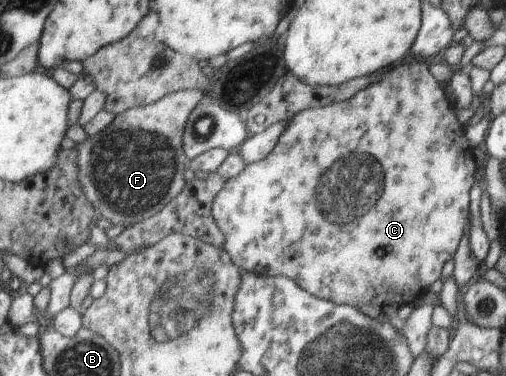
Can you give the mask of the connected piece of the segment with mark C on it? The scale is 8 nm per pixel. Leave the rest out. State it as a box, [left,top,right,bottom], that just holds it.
[212,62,476,309]

